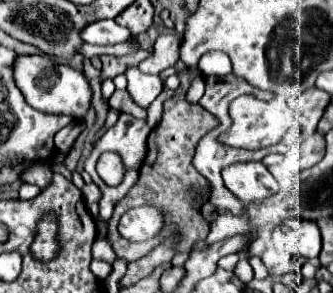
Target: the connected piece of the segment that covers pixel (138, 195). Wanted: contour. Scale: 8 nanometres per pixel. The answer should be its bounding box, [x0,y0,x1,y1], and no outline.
[108,93,218,263]

